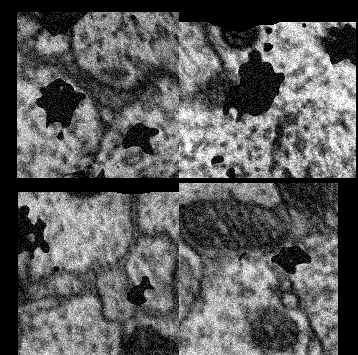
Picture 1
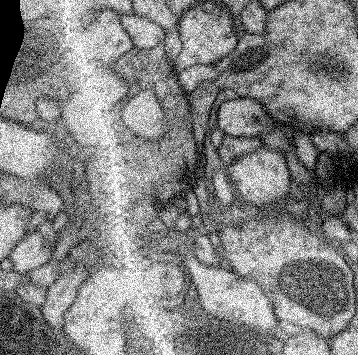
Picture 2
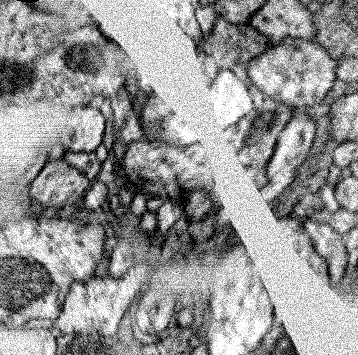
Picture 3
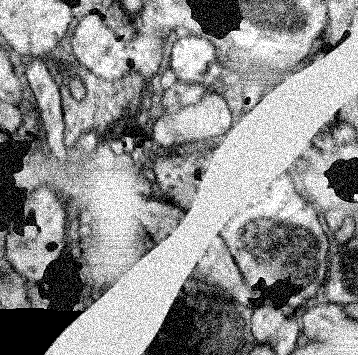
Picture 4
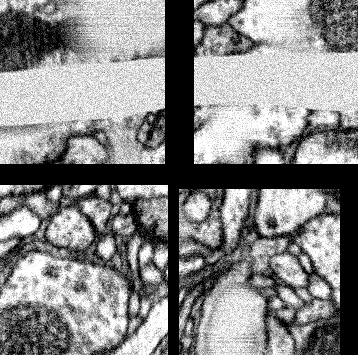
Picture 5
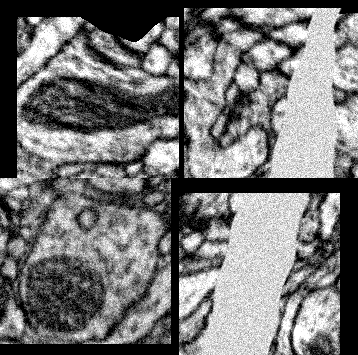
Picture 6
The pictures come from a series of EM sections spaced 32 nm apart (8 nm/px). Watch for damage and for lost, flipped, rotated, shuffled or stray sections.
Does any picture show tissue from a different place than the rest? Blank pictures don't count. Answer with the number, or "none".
1

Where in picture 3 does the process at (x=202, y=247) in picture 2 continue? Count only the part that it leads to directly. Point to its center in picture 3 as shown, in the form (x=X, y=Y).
(x=121, y=258)

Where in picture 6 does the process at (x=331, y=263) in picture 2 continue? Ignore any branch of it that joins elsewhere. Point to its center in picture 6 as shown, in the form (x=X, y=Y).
(x=72, y=280)

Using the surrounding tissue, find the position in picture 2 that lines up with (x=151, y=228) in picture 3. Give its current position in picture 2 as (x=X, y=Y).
(x=181, y=226)

